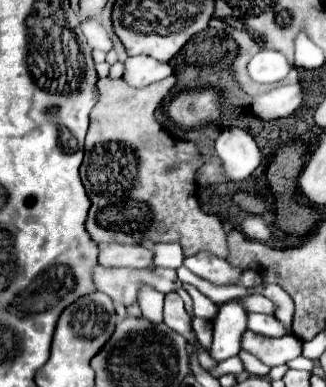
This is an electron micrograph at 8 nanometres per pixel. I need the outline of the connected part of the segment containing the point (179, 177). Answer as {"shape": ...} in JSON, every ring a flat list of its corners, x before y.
{"shape":[[168,77,168,79,162,79,162,81,156,81,148,87,142,87,142,89,136,89,136,87,130,87,126,85,122,79,102,79,98,83,98,93,100,93,100,99,96,103,96,107,92,109,90,113,90,129,86,133,86,145,84,145,84,161,82,161,82,167,80,167,80,177,82,177,82,183,86,187,86,193,92,201,92,207,90,207,90,213,88,213,88,221,86,221,86,231,90,233,90,237,96,241,96,243,142,243,146,239,150,241,182,241,182,249,184,249,184,255,194,255,194,253,200,253,200,251,208,251,208,253,214,253,216,257,226,257,226,233,222,229,222,223,216,215,208,215,200,209,198,201,194,199,194,191,196,191,196,183,194,183,194,173,198,171,198,167,202,165,202,153,200,153,200,147,192,141,180,141,163,126,154,119,154,111,158,109,160,101,168,95,168,91,174,87,176,83,176,77]]}

